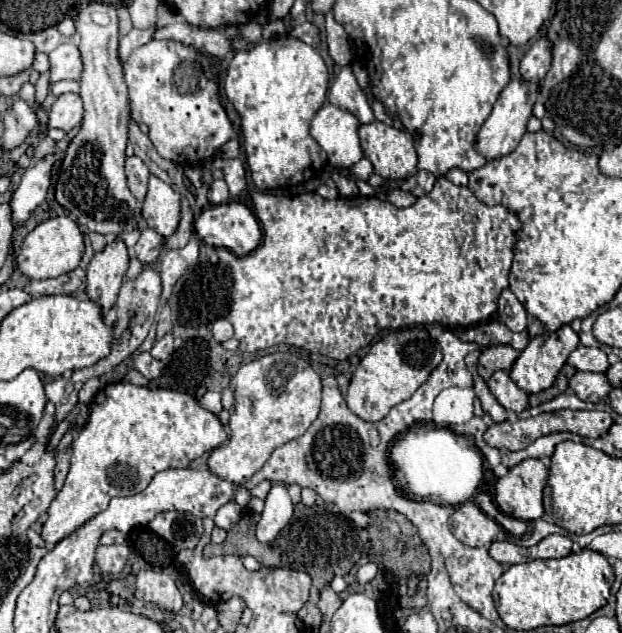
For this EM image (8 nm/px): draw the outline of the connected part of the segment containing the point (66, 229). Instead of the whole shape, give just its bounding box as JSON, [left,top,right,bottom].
[16,216,84,280]

